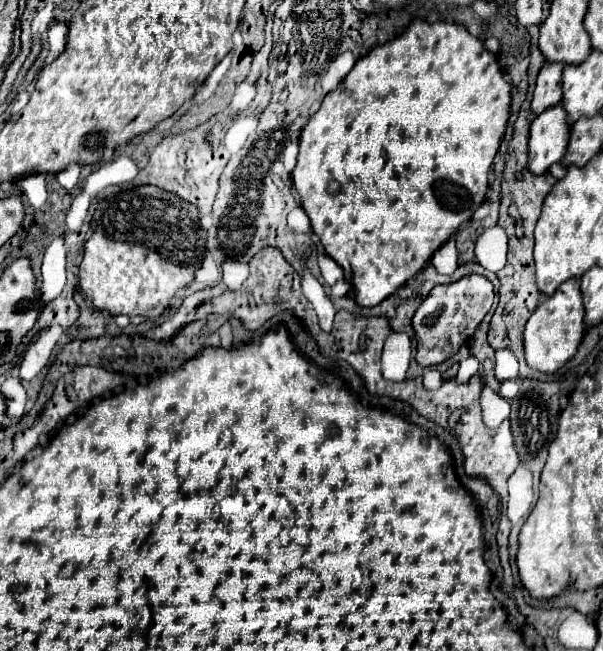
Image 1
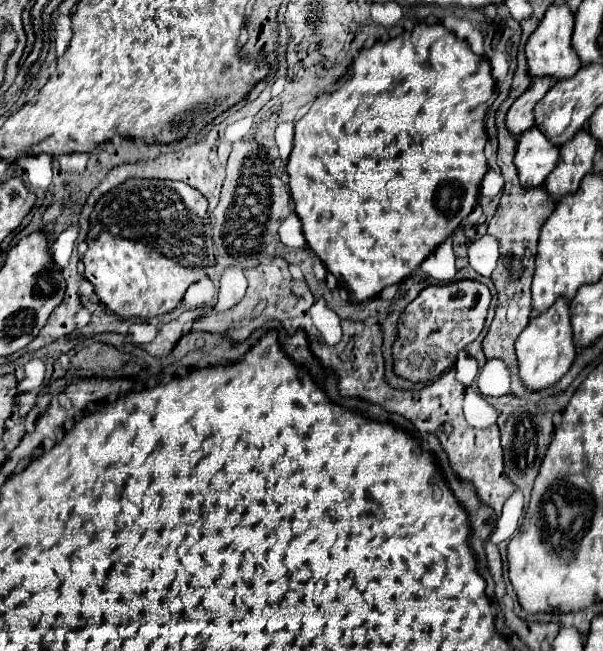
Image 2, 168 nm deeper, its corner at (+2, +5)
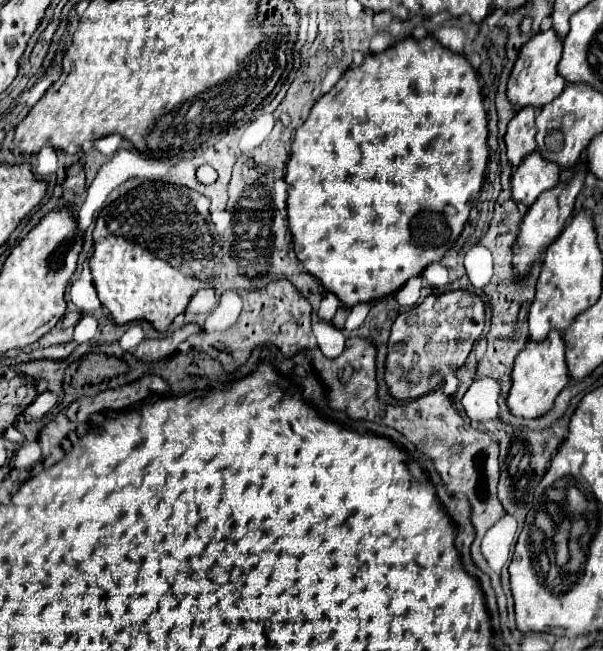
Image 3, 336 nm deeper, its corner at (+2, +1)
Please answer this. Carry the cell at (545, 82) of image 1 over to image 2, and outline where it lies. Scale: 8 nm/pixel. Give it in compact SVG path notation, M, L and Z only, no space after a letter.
M540 78L534 80L534 84L510 106L508 114L506 114L506 130L518 138L522 132L530 130L534 126L534 106L540 102L540 98L544 98L544 94L550 90L552 86L552 78Z

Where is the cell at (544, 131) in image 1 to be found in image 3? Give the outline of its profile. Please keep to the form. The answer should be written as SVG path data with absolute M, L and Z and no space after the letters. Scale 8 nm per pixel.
M532 152L522 158L512 176L512 200L532 204L538 194L550 190L560 180L560 166L540 158L540 152Z

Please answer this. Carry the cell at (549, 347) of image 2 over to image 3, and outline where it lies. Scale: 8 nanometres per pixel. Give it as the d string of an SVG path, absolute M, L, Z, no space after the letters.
M552 330L544 340L528 340L524 350L516 356L514 370L512 370L512 388L508 394L508 408L512 414L522 418L536 418L546 414L554 398L560 394L560 390L568 382L568 366L566 366L566 346L560 330Z

